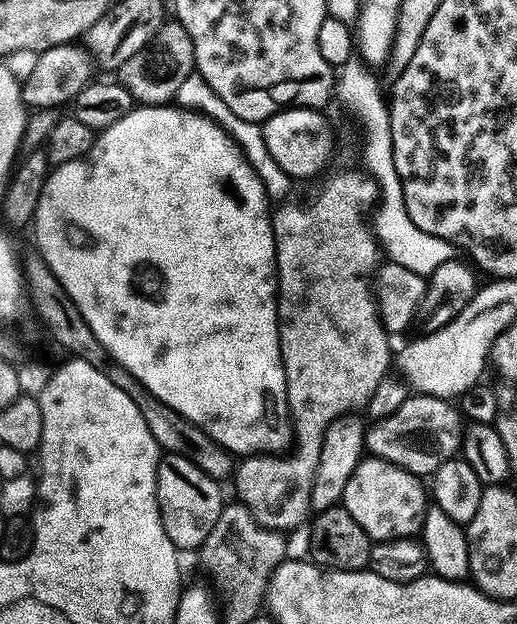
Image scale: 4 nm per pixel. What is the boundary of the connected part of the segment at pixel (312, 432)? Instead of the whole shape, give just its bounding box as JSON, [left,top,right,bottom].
[232,168,392,528]

